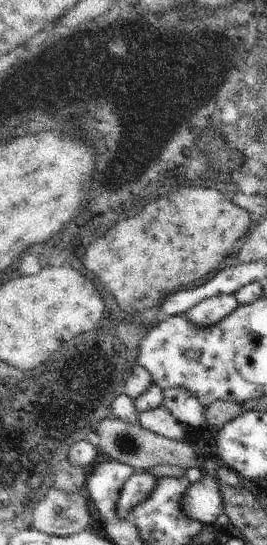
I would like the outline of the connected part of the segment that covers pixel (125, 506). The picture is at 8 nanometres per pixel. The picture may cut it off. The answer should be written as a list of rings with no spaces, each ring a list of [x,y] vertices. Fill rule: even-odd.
[[[133,471],[133,475],[125,481],[125,485],[121,487],[121,493],[117,497],[117,517],[123,521],[127,519],[127,515],[133,511],[133,507],[137,507],[139,503],[147,501],[147,497],[151,495],[151,491],[157,485],[157,477],[153,477],[147,471]]]

